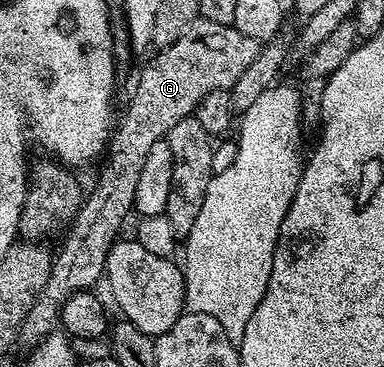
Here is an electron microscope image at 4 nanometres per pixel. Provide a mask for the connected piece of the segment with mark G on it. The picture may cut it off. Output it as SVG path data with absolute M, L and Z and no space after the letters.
M197 20L177 42L158 49L158 54L142 68L125 110L125 123L116 127L107 148L105 167L97 178L97 187L90 198L88 195L82 201L77 215L69 223L61 255L58 253L54 257L47 284L23 320L20 345L32 348L40 344L58 329L61 309L70 296L80 290L93 290L100 278L102 281L109 250L118 241L120 234L117 233L125 217L134 213L135 187L139 185L139 172L143 172L143 160L147 160L151 144L162 141L179 120L190 117L207 92L229 90L234 86L261 48L262 43L251 36L243 36L243 32L232 25Z

